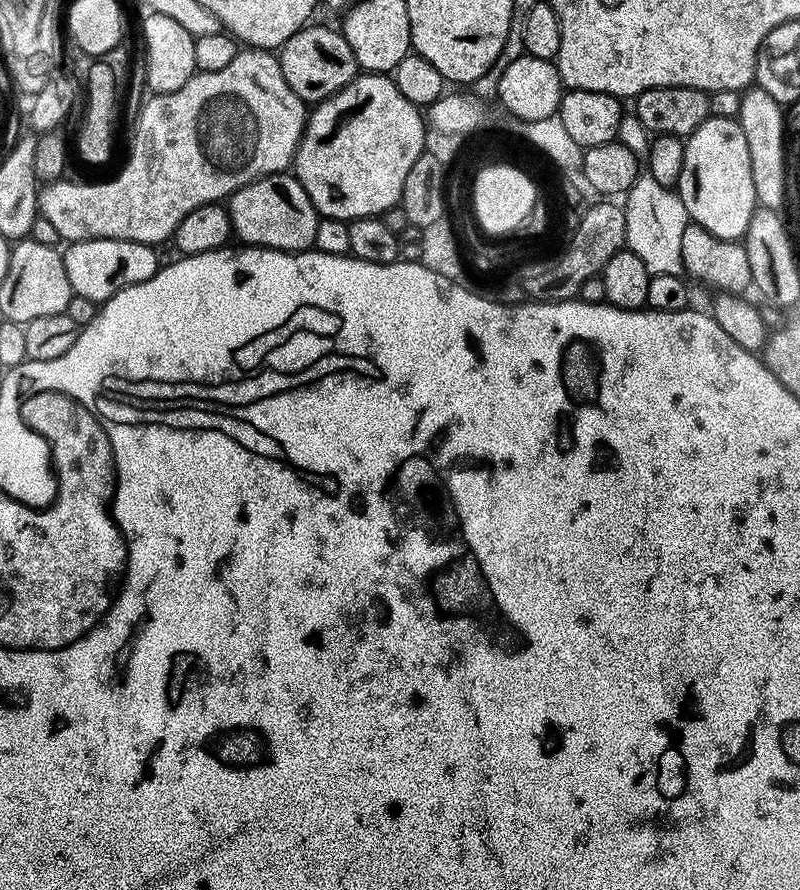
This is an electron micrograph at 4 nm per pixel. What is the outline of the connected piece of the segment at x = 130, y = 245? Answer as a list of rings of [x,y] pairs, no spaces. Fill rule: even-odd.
[[[77,240],[63,249],[66,278],[70,278],[73,293],[97,302],[108,300],[124,288],[149,280],[158,271],[157,249],[150,244],[139,244],[129,240]]]

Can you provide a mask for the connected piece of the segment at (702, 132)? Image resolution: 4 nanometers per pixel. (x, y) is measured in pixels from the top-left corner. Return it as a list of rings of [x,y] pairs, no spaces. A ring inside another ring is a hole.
[[[709,116],[694,134],[684,141],[684,161],[680,174],[678,191],[686,206],[691,223],[700,224],[710,234],[723,240],[740,240],[750,226],[750,218],[758,207],[754,194],[754,178],[750,174],[750,150],[746,146],[746,134],[742,134],[739,119]]]

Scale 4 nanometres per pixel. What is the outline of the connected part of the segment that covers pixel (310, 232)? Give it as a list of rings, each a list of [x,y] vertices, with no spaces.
[[[295,175],[263,176],[261,180],[250,182],[228,197],[226,207],[235,239],[245,245],[258,248],[277,248],[279,252],[307,252],[314,245],[314,233],[318,230],[321,215],[310,202],[306,190],[302,190]]]

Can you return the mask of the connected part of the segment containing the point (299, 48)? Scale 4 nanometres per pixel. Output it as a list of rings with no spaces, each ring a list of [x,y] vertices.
[[[309,23],[299,28],[292,37],[278,49],[278,59],[282,68],[282,78],[286,78],[286,86],[302,98],[305,105],[321,104],[326,98],[342,90],[358,75],[358,65],[354,58],[354,50],[350,50],[350,42],[346,42],[343,31],[327,28],[324,24]]]

